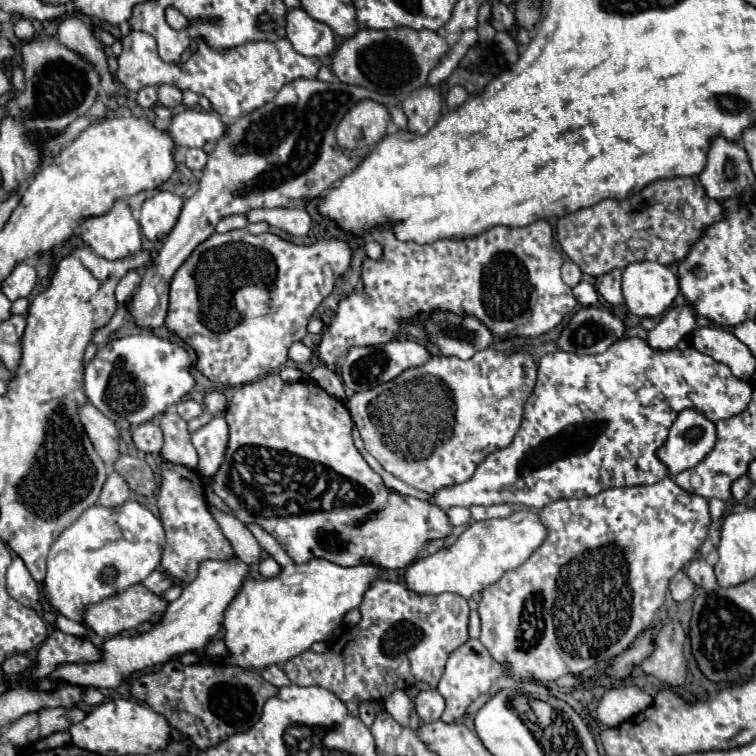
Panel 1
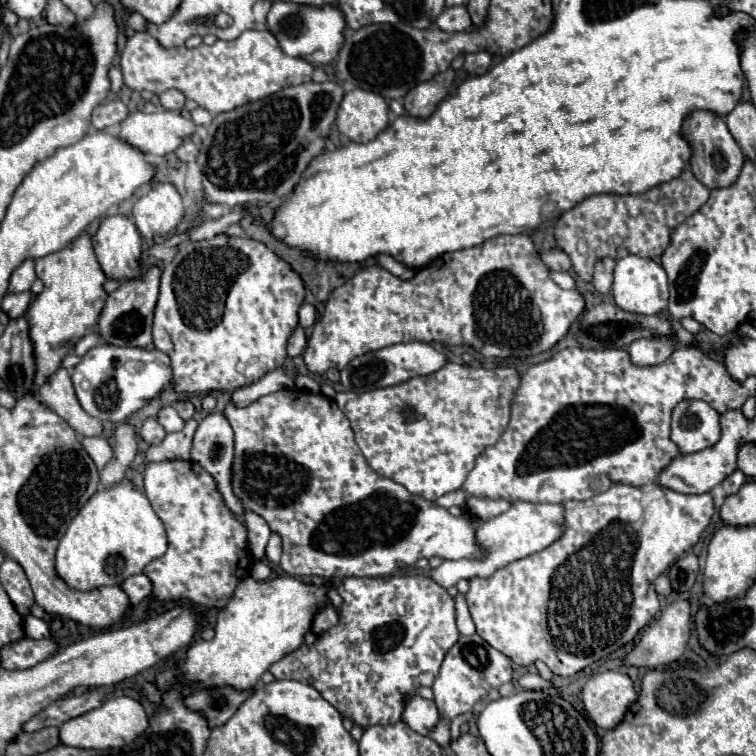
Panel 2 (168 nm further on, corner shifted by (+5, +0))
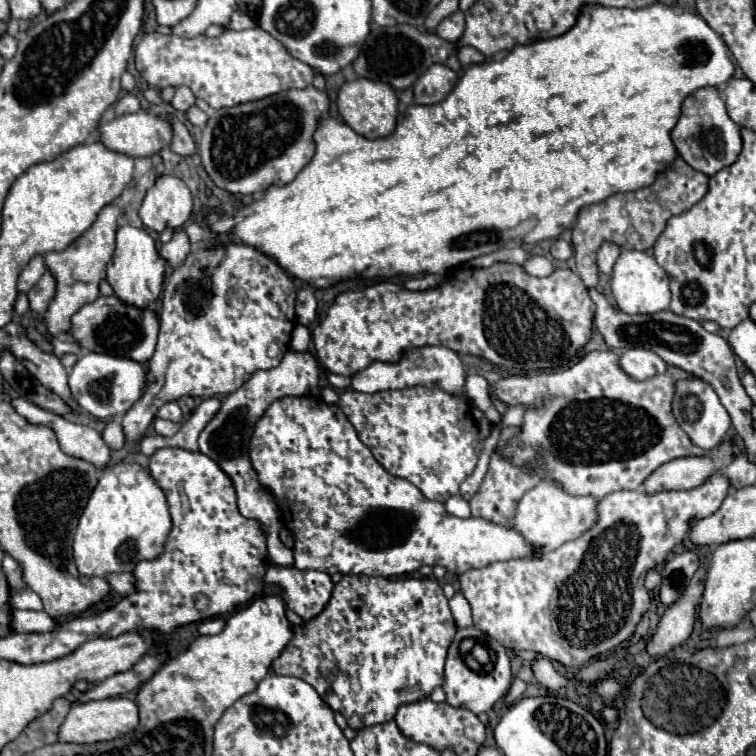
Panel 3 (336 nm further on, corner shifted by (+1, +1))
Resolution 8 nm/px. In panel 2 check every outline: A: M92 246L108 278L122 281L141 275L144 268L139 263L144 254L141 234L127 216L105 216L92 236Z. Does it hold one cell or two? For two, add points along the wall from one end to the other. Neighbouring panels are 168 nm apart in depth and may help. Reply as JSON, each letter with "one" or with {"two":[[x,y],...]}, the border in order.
{"A":"one"}

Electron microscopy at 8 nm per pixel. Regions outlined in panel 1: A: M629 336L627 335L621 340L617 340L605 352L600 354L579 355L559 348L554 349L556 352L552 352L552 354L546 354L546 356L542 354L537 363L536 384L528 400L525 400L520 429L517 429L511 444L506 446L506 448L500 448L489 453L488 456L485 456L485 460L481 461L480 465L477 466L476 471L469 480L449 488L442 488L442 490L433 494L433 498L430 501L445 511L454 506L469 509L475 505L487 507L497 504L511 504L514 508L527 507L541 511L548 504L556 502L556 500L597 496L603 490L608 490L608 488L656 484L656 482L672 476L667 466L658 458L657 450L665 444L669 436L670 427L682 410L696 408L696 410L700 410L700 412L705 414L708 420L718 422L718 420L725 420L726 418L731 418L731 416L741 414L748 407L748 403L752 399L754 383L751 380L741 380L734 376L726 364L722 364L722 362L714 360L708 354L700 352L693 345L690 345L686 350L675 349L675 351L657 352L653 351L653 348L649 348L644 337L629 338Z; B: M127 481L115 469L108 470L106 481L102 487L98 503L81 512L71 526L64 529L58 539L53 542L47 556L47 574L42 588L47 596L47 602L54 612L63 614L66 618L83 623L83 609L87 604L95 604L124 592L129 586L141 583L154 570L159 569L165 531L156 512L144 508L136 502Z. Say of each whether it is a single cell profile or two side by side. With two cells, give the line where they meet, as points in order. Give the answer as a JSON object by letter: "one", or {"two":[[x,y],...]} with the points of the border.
{"A":"one","B":{"two":[[133,497],[114,508],[98,503]]}}

